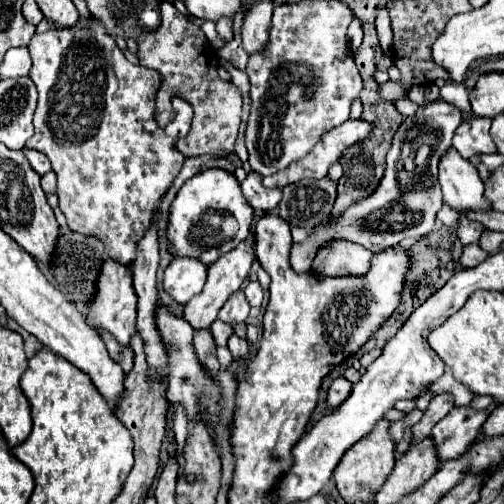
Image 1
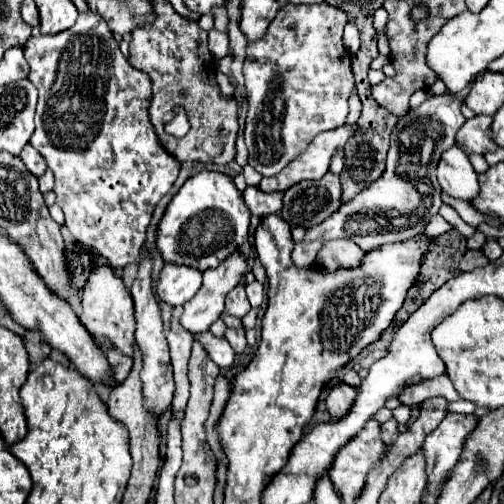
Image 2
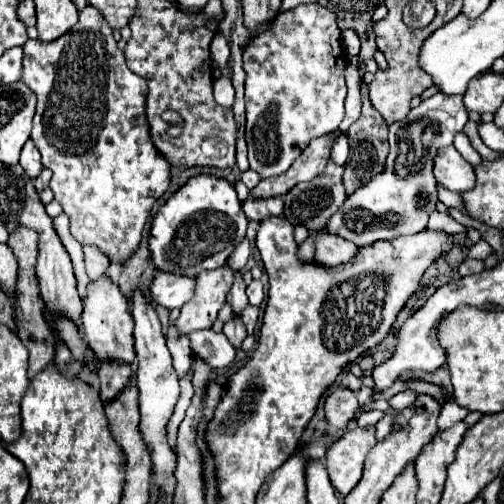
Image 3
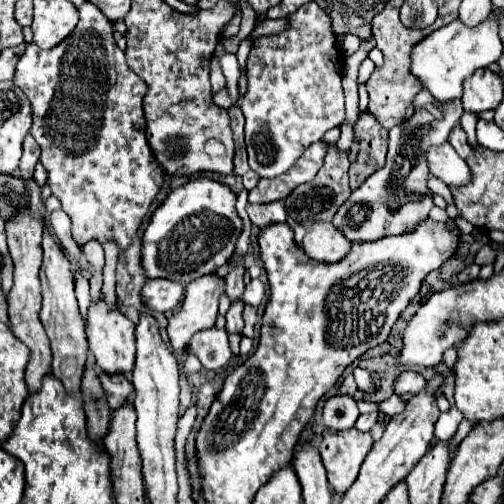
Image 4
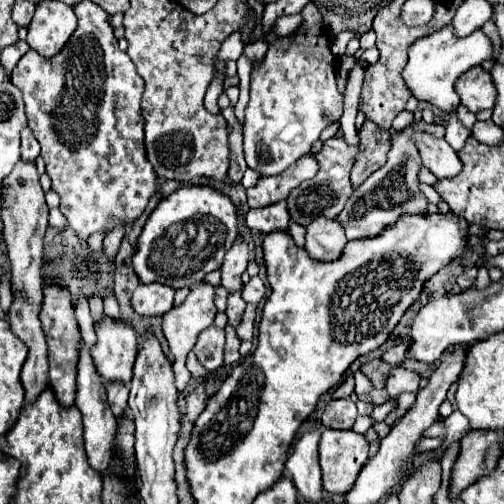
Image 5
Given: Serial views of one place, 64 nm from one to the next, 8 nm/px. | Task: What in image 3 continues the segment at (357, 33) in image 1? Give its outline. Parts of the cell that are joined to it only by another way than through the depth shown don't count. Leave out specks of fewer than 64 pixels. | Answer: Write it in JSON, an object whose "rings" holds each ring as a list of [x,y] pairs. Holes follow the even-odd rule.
{"rings":[[[354,30],[342,32],[342,46],[344,46],[346,54],[350,54],[350,56],[356,56],[360,52],[360,38],[354,34]]]}

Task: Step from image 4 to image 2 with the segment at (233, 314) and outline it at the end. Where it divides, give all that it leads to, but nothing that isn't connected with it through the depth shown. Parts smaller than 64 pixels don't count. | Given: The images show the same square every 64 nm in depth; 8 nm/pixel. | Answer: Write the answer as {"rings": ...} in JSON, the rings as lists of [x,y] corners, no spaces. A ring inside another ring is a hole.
{"rings":[[[226,328],[224,338],[230,342],[230,346],[236,350],[236,354],[246,350],[246,338],[244,338],[244,328],[234,330],[234,328]]]}

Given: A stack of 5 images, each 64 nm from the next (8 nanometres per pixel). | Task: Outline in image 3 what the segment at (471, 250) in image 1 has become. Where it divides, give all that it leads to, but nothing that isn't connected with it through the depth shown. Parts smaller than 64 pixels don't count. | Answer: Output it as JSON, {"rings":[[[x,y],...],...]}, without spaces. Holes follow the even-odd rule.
{"rings":[[[468,258],[468,260],[460,266],[458,274],[460,274],[460,276],[470,276],[470,274],[476,274],[476,272],[482,272],[482,270],[484,270],[484,262]]]}

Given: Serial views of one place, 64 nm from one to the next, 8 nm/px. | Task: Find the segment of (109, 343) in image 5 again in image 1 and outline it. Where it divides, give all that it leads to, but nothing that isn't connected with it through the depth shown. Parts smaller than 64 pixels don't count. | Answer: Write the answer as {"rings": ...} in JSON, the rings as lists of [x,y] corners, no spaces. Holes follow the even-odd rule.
{"rings":[[[106,260],[102,264],[100,270],[100,280],[96,280],[96,296],[92,296],[92,300],[88,302],[88,308],[82,308],[82,316],[86,318],[86,322],[96,328],[96,330],[106,330],[110,332],[120,346],[128,346],[130,338],[136,334],[136,294],[132,288],[132,276],[128,274],[128,266],[122,266],[114,260]]]}

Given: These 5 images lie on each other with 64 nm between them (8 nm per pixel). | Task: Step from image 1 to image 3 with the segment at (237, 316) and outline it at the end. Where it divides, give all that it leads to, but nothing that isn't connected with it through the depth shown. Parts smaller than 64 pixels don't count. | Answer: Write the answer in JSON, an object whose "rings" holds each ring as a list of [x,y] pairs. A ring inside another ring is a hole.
{"rings":[[[236,272],[236,276],[234,276],[234,282],[232,282],[232,288],[230,288],[230,292],[228,292],[228,304],[232,306],[232,310],[236,312],[236,314],[240,314],[246,306],[248,306],[248,298],[246,298],[246,284],[244,284],[244,280],[242,280],[242,274],[240,272]]]}

